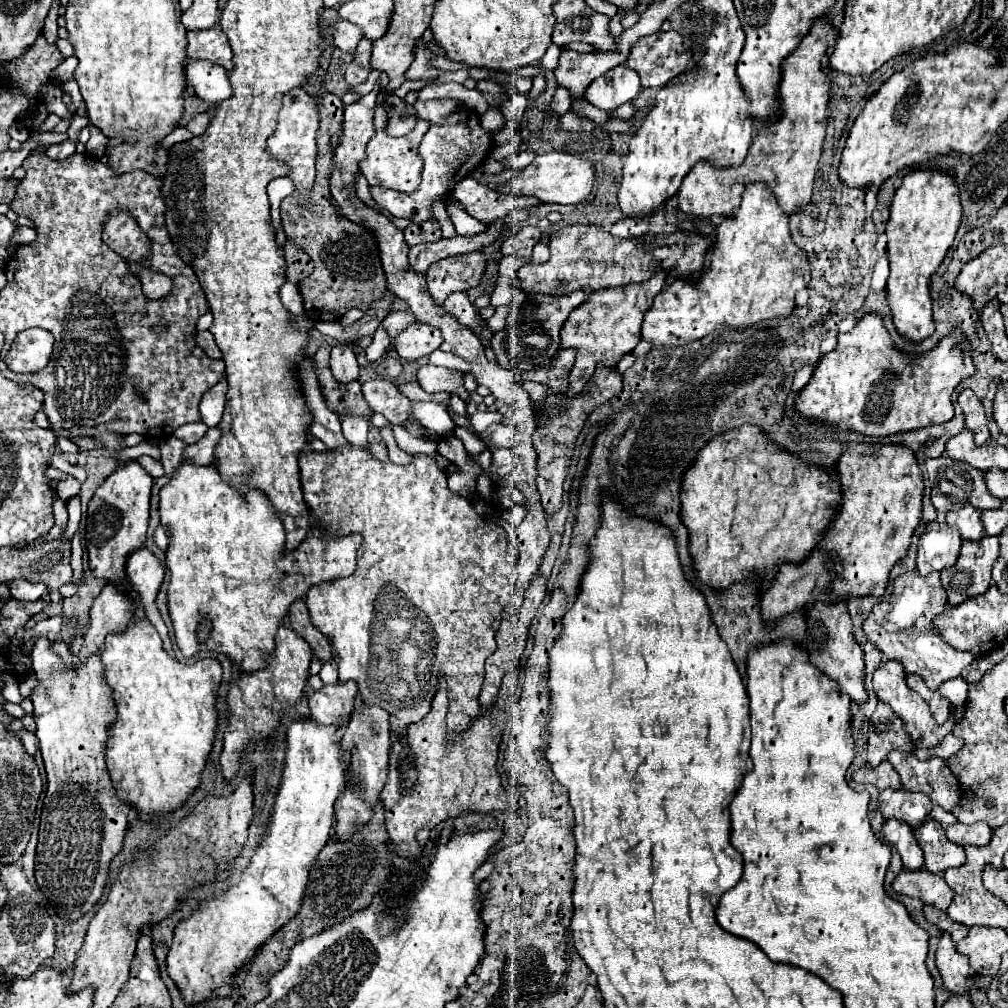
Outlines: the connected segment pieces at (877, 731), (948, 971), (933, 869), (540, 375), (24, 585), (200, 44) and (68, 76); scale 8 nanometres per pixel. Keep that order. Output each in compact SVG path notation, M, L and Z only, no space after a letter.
M878 703L868 725L868 765L880 765L894 749L912 753L914 743L904 731L902 719L886 703Z
M942 933L940 937L938 949L936 949L936 967L950 993L968 995L970 987L974 985L976 973L970 969L966 957L960 957L948 933Z
M928 817L918 829L914 829L914 837L924 851L924 867L930 873L944 875L946 869L964 865L964 849L946 839L944 827L936 819Z
M562 349L556 357L550 359L544 367L534 367L522 373L524 381L536 381L544 385L550 393L558 395L568 389L568 377L576 359L576 349Z
M12 581L10 583L10 593L16 601L38 601L46 593L44 585L30 583L30 581Z
M218 25L206 31L188 31L188 57L208 59L230 71L230 45Z
M72 55L66 58L53 72L51 75L52 79L57 79L64 83L73 79L73 73L77 67L78 60Z

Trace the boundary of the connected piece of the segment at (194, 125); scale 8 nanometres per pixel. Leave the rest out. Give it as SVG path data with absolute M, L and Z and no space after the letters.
M202 113L192 119L186 126L193 135L198 136L204 133L208 123L210 123L211 116L209 113Z

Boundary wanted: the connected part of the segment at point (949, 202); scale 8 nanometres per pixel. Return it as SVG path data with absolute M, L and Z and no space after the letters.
M914 169L896 189L890 205L888 255L890 255L890 277L888 277L888 303L898 333L912 341L920 341L934 331L932 323L932 299L930 299L930 277L940 267L946 251L952 247L954 235L962 219L962 203L954 177L932 169Z

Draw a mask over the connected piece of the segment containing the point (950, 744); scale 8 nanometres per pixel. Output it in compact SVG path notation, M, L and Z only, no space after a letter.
M949 734L944 737L944 741L940 741L940 745L938 745L938 747L934 747L934 749L926 749L926 751L916 751L916 755L918 755L920 759L928 759L928 757L948 759L948 757L950 757L950 755L954 755L962 745L964 745L964 741L962 741L962 739L958 739L958 737L954 737L954 735Z

